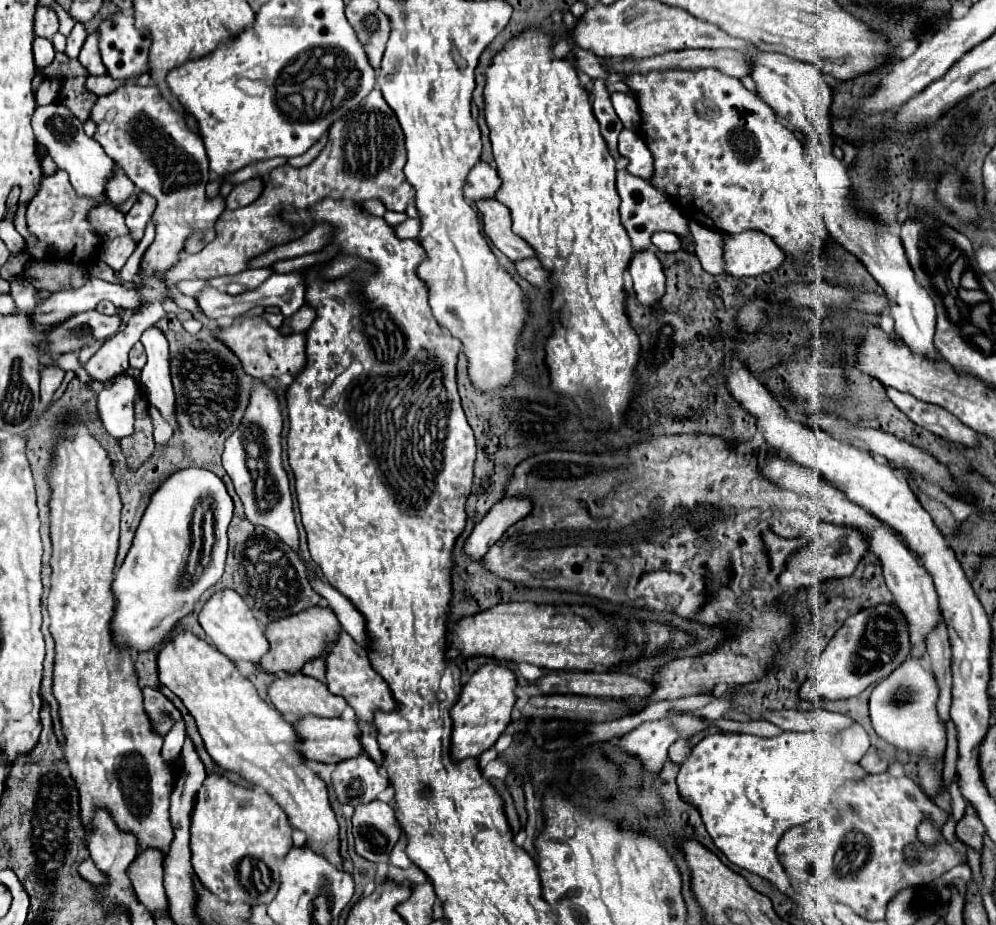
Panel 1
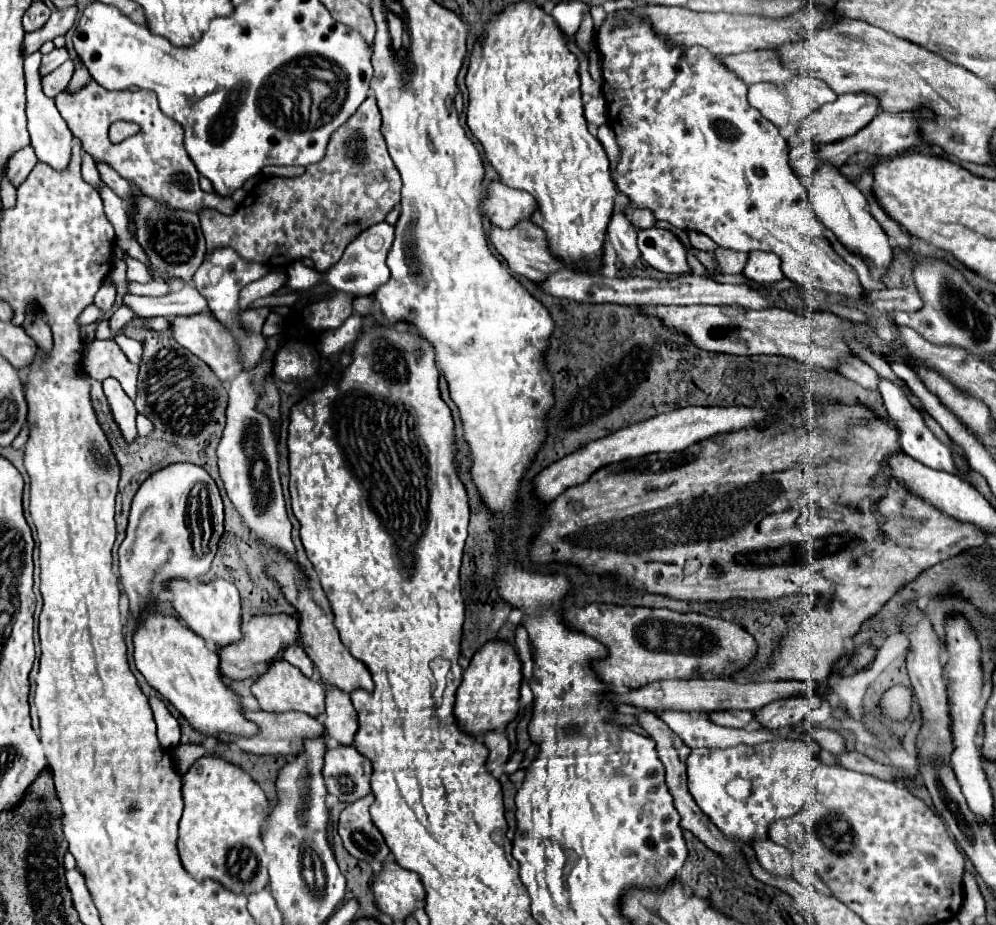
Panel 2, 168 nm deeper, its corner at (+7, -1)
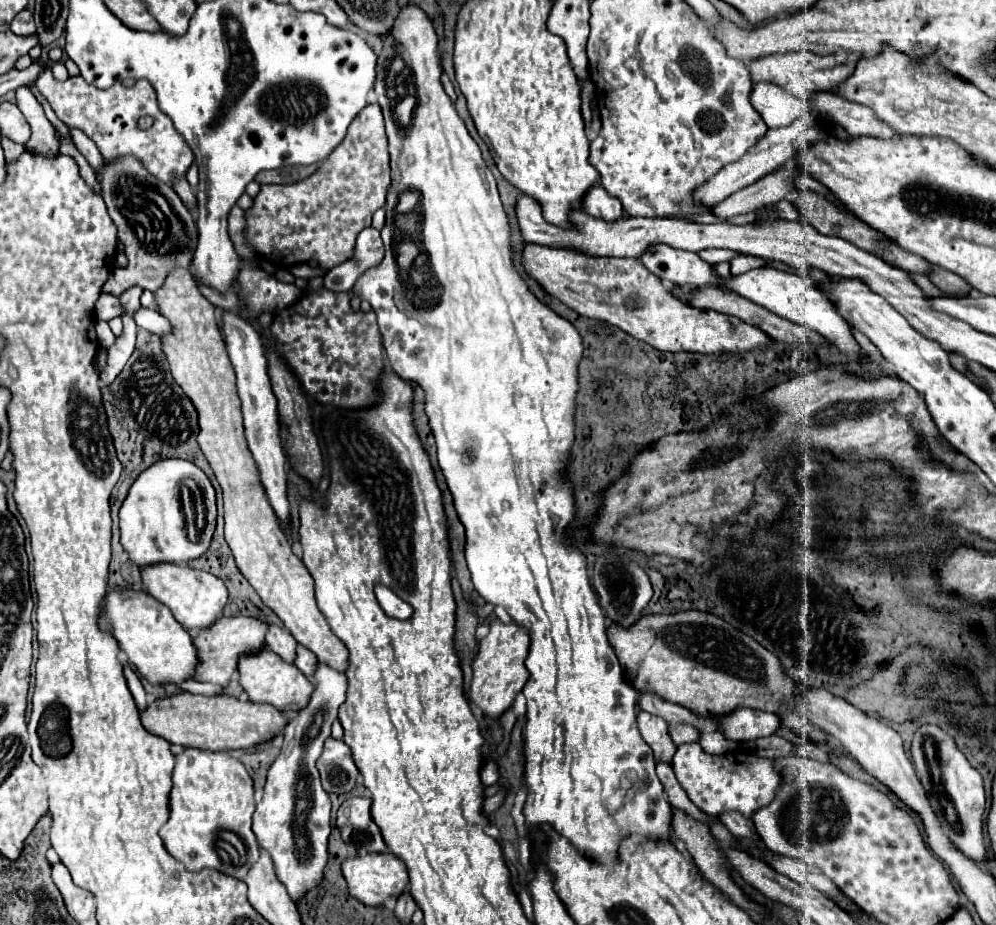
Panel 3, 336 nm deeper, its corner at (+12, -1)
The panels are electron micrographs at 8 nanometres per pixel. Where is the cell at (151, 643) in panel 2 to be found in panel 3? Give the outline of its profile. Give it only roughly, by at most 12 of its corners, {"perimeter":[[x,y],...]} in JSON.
{"perimeter":[[109,591],[101,627],[151,685],[179,687],[199,657],[151,595]]}

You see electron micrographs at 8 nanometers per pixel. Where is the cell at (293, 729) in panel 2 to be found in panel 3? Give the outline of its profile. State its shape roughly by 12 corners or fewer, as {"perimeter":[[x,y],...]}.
{"perimeter":[[185,691],[141,713],[151,733],[209,751],[281,735],[283,713]]}

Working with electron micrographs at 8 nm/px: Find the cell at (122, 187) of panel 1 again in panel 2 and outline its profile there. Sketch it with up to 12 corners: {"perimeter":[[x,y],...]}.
{"perimeter":[[92,155],[82,157],[82,177],[92,187],[104,185]]}

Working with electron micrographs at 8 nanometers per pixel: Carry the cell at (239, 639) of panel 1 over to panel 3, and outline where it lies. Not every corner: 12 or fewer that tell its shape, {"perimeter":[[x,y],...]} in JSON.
{"perimeter":[[187,565],[141,569],[149,595],[185,629],[209,629],[225,583]]}

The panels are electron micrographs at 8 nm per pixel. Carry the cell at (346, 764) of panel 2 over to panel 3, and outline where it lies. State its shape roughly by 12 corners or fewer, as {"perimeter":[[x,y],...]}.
{"perimeter":[[327,739],[317,761],[327,793],[349,793],[359,769],[351,749]]}

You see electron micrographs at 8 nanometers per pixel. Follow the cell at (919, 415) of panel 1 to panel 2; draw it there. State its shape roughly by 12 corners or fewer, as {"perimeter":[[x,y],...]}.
{"perimeter":[[848,357],[838,373],[868,389],[878,389],[878,373]]}

